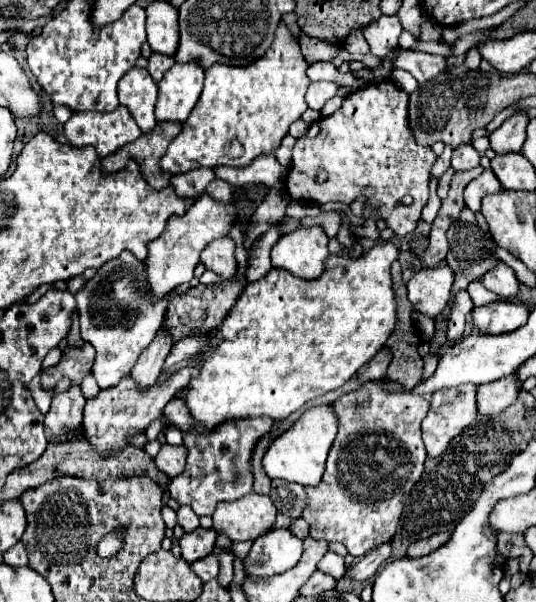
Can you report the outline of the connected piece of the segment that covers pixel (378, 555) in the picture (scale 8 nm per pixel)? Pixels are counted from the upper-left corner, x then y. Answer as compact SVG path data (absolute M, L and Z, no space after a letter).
M381 543L381 545L375 547L367 557L363 557L357 565L351 567L349 577L351 577L351 579L357 579L357 581L367 581L367 579L371 579L371 577L377 573L379 565L391 555L391 549L393 549L391 543Z

